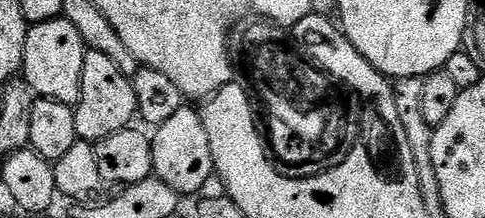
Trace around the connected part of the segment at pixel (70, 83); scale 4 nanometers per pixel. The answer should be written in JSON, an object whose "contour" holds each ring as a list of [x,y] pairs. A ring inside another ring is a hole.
{"contour":[[[64,18],[32,25],[25,34],[21,67],[23,79],[28,82],[34,97],[77,105],[83,86],[83,58],[86,51],[83,38],[79,38],[79,30],[75,30],[75,26]]]}

